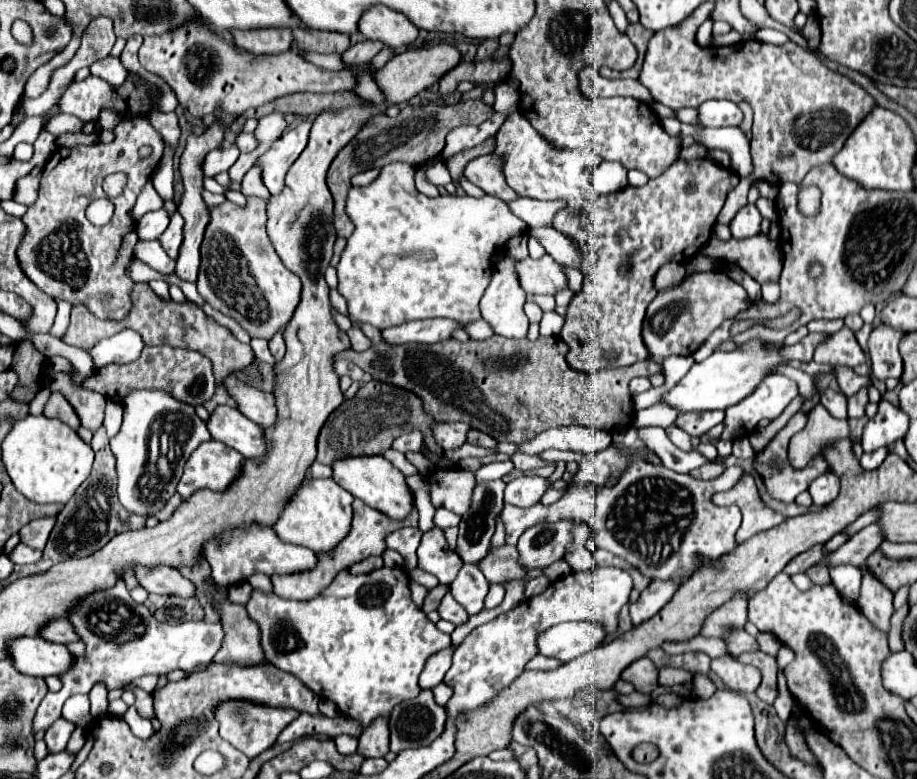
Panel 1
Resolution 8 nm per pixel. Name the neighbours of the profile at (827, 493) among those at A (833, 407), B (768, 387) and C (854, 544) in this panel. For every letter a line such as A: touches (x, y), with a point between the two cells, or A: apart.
A: apart
B: apart
C: apart

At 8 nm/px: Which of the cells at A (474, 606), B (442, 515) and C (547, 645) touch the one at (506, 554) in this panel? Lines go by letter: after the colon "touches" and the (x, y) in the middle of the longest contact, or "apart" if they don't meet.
A: touches (483, 573)
B: apart
C: apart

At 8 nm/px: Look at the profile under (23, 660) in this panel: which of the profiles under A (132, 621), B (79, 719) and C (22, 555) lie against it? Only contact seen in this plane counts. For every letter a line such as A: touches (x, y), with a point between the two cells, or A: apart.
A: touches (67, 668)
B: apart
C: apart

